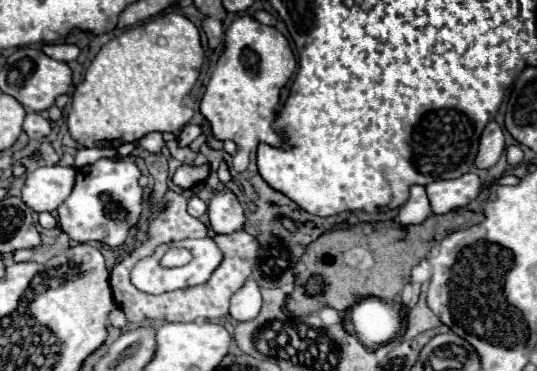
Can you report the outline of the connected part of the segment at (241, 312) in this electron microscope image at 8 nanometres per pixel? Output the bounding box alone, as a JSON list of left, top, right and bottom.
[229,279,261,321]

